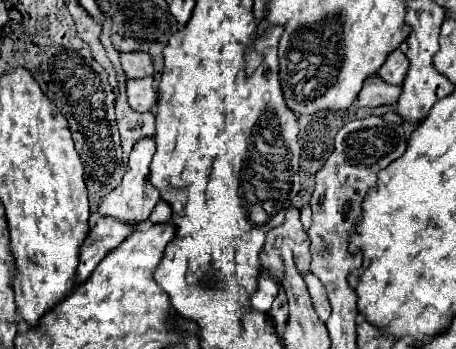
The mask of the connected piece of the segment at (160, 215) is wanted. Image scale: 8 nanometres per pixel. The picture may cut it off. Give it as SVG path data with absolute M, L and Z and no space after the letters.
M163 200L155 206L155 210L151 212L151 216L149 216L149 220L153 222L153 224L157 224L157 222L169 222L169 216L171 216L171 208L169 208L169 204L163 204Z

